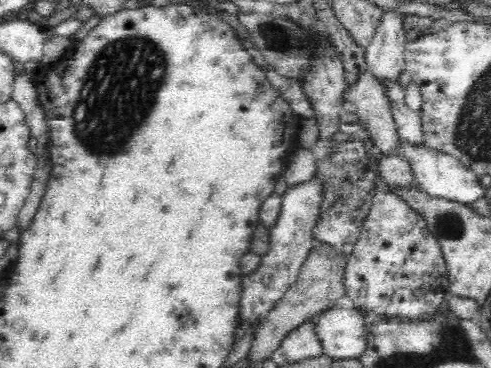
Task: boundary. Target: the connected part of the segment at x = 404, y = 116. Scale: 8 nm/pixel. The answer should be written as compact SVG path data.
M398 80L382 83L393 100L394 122L401 142L409 146L426 146L420 114L405 103L405 87Z

